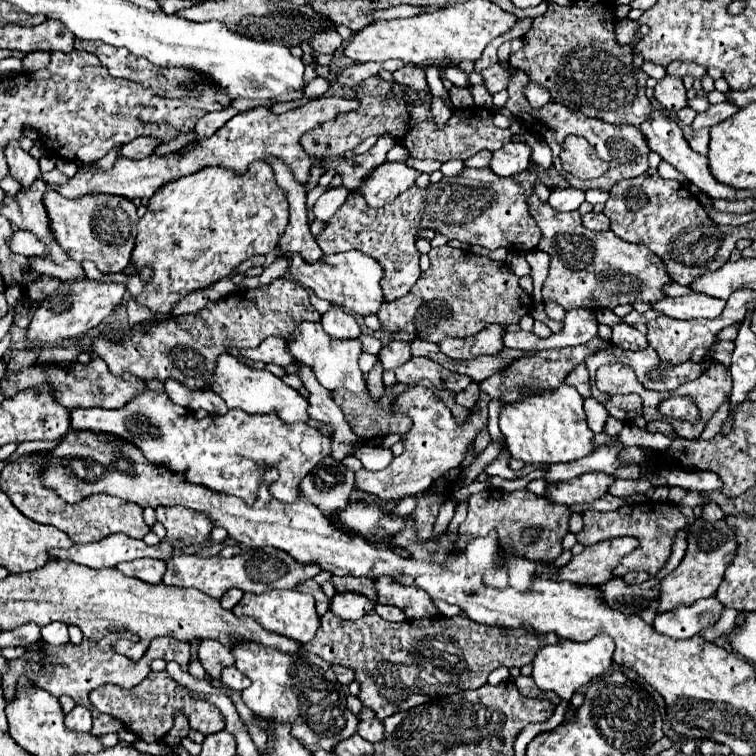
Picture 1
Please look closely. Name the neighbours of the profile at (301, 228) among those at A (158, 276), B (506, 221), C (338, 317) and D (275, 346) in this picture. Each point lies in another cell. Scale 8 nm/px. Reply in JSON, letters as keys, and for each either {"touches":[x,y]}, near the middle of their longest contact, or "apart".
{"A":{"touches":[286,199]},"B":{"touches":[318,246]},"C":"apart","D":"apart"}

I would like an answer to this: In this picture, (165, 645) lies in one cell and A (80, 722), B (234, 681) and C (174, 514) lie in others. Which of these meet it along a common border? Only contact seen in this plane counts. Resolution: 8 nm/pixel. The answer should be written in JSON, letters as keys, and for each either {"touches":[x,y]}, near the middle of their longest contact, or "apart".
{"A":{"touches":[84,707]},"B":"apart","C":"apart"}

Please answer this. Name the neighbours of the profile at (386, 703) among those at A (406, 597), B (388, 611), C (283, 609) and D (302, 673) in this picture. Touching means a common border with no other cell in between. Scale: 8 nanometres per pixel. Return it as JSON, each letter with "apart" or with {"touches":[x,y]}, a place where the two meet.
{"A":{"touches":[424,618]},"B":{"touches":[387,619]},"C":{"touches":[315,631]},"D":{"touches":[317,655]}}

